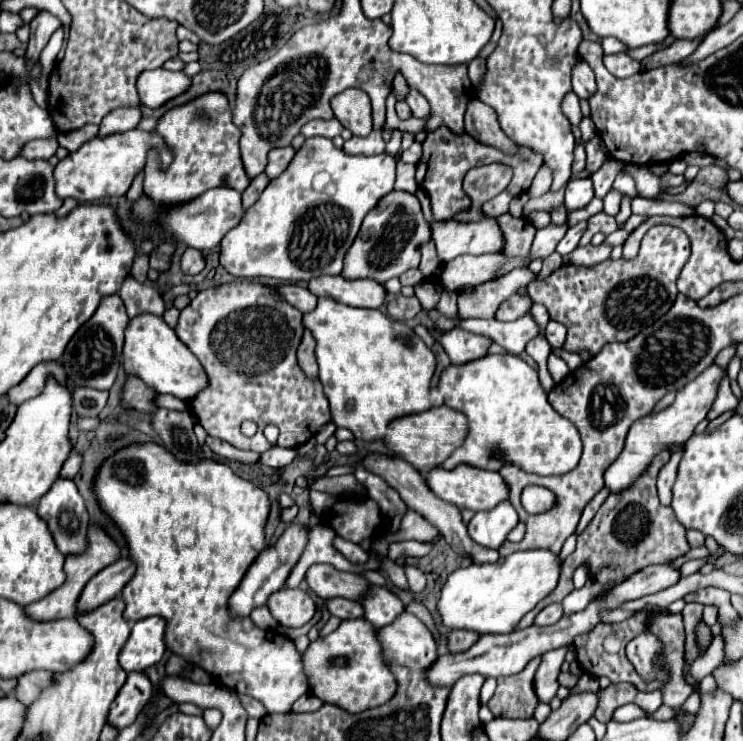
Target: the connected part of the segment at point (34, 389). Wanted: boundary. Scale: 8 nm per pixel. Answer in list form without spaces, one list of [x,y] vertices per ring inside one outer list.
[[[51,362],[51,364],[39,364],[37,368],[33,368],[33,372],[29,372],[29,376],[27,376],[21,384],[17,384],[15,388],[11,388],[11,390],[7,392],[9,402],[19,406],[19,404],[23,404],[25,400],[35,398],[35,396],[43,390],[47,374],[53,374],[53,376],[57,378],[57,382],[65,384],[65,372],[63,372],[63,366],[61,366],[61,364],[53,364],[53,362]]]

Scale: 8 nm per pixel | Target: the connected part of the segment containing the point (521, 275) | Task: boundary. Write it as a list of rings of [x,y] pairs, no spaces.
[[[515,268],[493,282],[479,284],[473,296],[459,294],[459,300],[457,300],[459,316],[461,318],[494,318],[499,304],[507,300],[519,288],[525,288],[531,280],[535,280],[535,274],[529,268]]]

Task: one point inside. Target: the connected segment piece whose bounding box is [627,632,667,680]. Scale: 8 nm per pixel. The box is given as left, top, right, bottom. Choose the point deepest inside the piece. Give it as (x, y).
(640, 651)

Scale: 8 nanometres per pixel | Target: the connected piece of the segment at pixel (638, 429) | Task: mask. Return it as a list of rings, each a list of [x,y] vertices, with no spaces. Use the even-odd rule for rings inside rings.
[[[715,364],[709,366],[705,372],[701,372],[701,376],[697,376],[683,390],[677,392],[677,398],[669,408],[663,408],[659,412],[653,412],[653,414],[643,416],[637,422],[633,422],[629,428],[629,434],[625,438],[623,452],[603,474],[605,488],[609,488],[609,492],[623,492],[623,490],[631,488],[643,476],[643,472],[649,468],[649,464],[661,450],[665,450],[665,448],[671,450],[673,446],[683,446],[693,436],[695,426],[707,416],[707,412],[715,400],[715,394],[717,394],[717,384],[723,376],[725,376],[723,368],[719,368]]]

